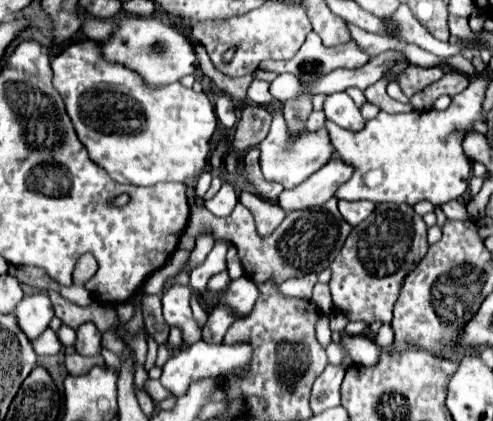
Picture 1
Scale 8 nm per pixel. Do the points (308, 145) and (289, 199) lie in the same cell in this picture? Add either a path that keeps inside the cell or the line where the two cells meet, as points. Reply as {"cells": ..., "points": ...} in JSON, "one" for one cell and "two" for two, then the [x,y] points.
{"cells":"two","points":[[283,189],[295,188],[298,184],[312,176],[312,174],[315,174],[330,160],[338,158]]}

